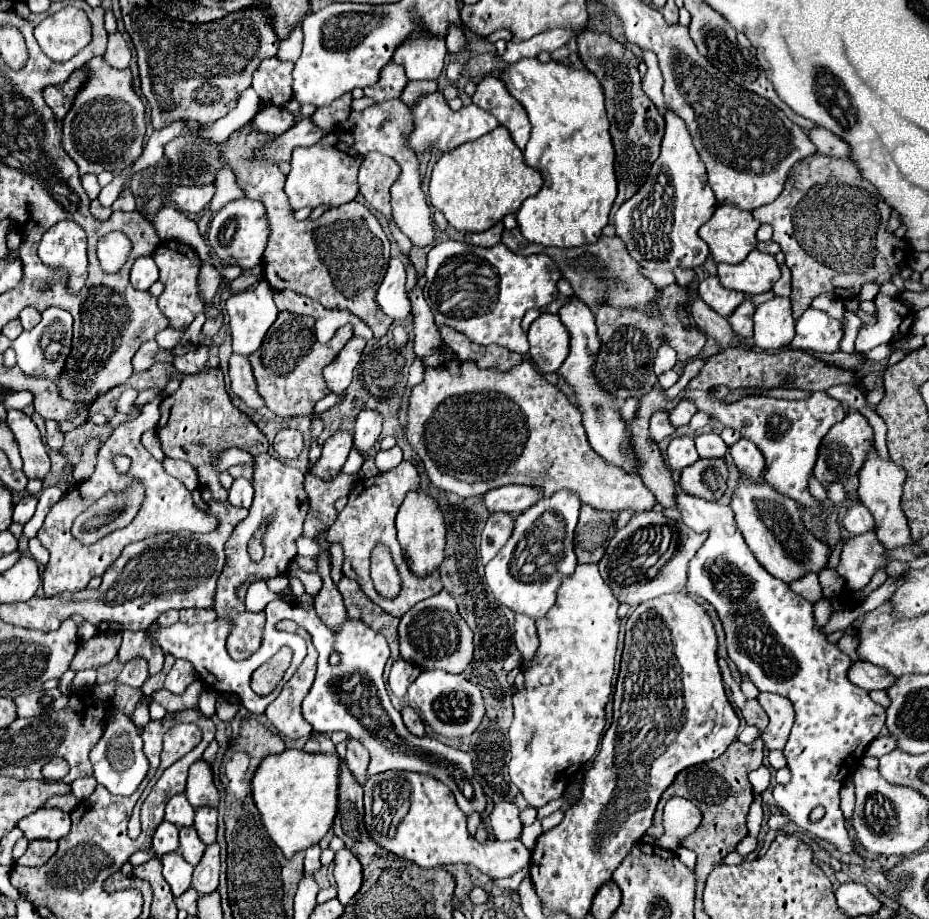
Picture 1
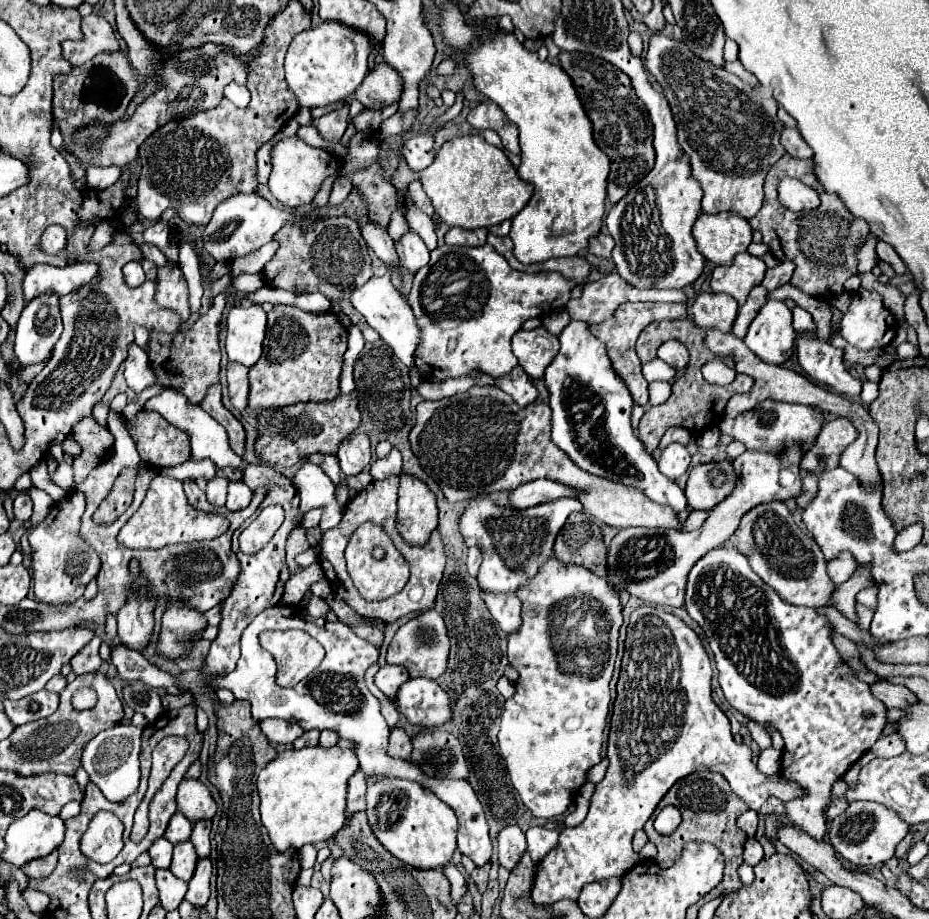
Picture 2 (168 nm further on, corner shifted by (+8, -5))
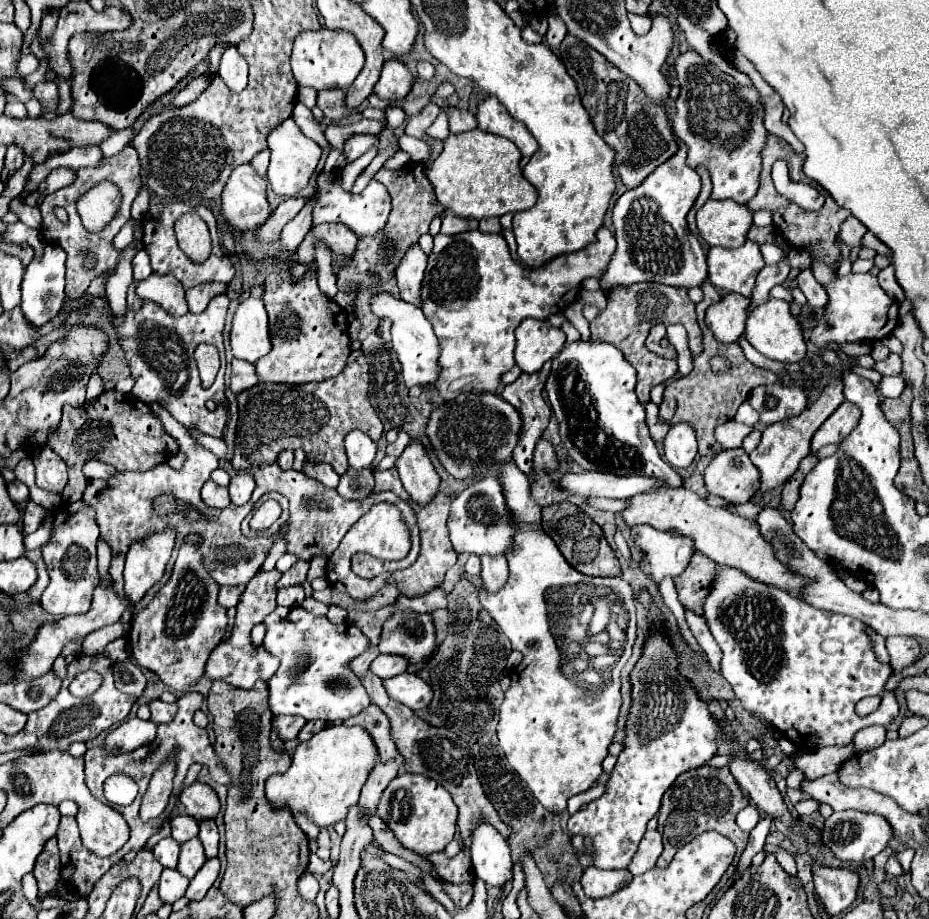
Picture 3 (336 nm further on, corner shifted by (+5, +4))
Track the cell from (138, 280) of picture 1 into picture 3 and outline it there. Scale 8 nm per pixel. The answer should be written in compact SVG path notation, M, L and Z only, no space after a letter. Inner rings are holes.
M144 249L134 257L132 267L134 267L134 281L142 281L142 279L146 279L146 277L150 277L150 275L152 275L150 257L148 257L148 253L146 253Z

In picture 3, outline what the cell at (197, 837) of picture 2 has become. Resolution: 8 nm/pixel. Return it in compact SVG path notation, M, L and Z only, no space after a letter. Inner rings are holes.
M202 821L200 823L198 839L204 845L206 857L216 857L218 855L218 827L216 827L214 821Z

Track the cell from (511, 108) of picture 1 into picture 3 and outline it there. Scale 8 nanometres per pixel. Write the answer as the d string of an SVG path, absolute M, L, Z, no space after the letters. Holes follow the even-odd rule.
M488 97L478 105L478 127L482 131L500 135L510 139L512 143L516 143L516 147L520 149L522 155L530 157L536 153L538 149L538 141L532 137L532 133L526 129L526 125L522 121L516 121L506 109L504 105L500 105L498 97Z

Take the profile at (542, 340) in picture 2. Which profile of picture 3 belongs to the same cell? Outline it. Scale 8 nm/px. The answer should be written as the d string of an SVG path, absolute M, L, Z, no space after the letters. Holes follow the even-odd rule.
M524 319L516 327L516 365L524 373L536 373L564 347L566 335L548 321Z

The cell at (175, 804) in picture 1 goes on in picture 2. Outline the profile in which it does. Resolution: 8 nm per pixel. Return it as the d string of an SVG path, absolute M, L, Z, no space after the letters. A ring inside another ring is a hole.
M175 812L173 818L169 820L169 826L165 830L165 838L171 842L171 844L179 844L179 842L185 842L189 840L191 836L191 826L193 822L189 822L181 812Z

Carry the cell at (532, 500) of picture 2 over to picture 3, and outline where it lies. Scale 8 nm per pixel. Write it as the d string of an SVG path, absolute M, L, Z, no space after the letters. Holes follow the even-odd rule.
M578 471L578 473L568 473L564 475L556 487L568 491L568 493L578 493L586 497L604 497L604 499L628 499L634 497L636 493L646 493L654 489L668 487L664 481L656 481L654 477L640 477L640 475L630 475L630 477L618 477L612 473L596 473L596 471Z

